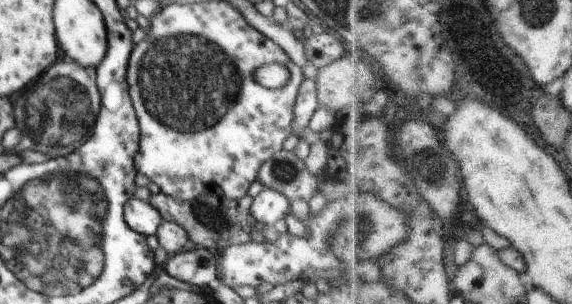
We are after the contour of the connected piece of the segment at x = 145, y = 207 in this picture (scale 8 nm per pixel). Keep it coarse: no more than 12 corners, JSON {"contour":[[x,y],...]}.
{"contour":[[131,197],[125,223],[144,236],[156,235],[163,221],[149,202]]}

